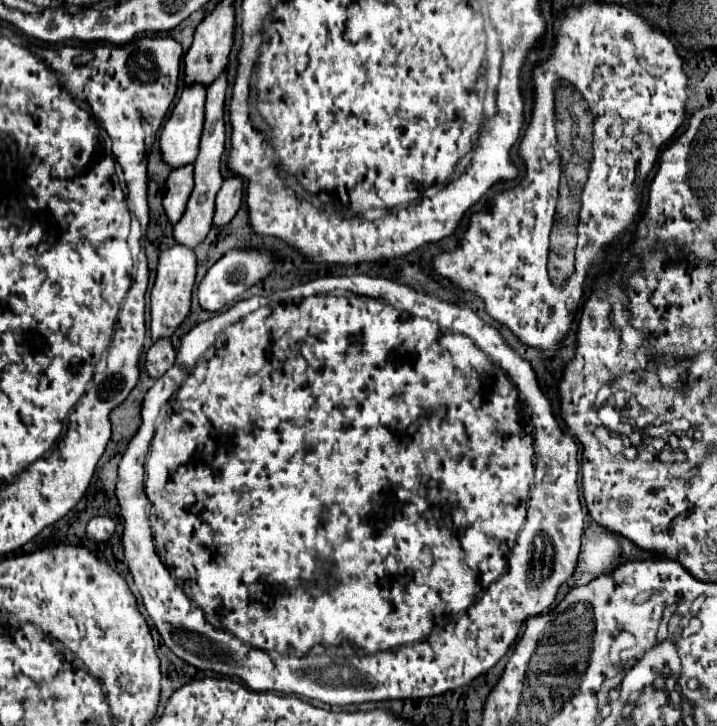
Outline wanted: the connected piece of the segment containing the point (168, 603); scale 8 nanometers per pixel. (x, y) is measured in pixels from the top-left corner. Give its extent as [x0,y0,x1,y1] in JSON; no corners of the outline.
[115,274,585,706]

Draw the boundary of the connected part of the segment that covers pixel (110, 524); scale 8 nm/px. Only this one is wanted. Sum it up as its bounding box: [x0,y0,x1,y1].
[87,516,115,542]

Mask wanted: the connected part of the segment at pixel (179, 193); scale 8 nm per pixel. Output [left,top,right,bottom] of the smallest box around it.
[163,166,193,224]

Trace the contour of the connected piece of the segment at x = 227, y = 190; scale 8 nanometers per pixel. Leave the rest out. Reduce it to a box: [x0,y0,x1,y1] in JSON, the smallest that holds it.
[213,178,243,228]

